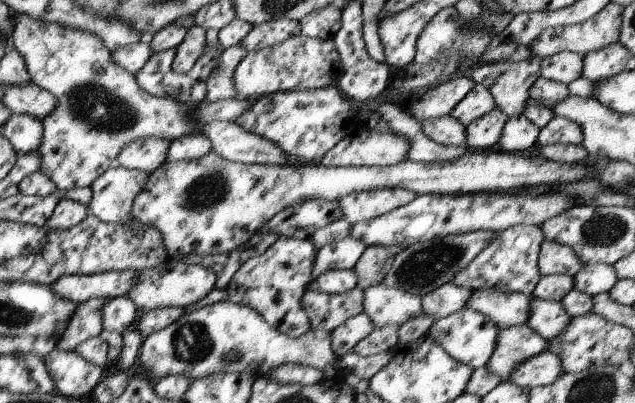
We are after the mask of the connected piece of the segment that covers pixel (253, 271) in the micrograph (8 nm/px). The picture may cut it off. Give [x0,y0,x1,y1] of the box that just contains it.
[224,237,315,338]

